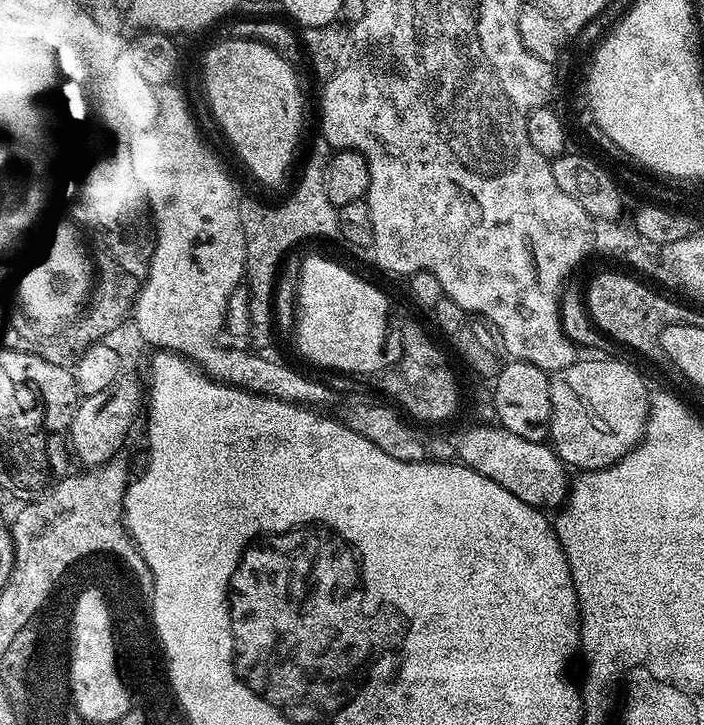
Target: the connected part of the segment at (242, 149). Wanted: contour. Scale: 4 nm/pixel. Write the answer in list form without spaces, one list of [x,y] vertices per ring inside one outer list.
[[[224,38],[221,44],[214,45],[204,56],[204,88],[208,91],[212,116],[220,123],[225,138],[236,147],[241,162],[262,183],[282,183],[292,164],[292,155],[300,140],[300,127],[304,124],[304,96],[300,93],[302,85],[292,64],[286,62],[278,50],[262,42]]]

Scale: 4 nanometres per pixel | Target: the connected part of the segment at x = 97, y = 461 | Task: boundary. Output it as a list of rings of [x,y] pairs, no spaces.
[[[116,386],[111,389],[99,401],[100,405],[96,408],[97,401],[92,398],[85,399],[77,407],[72,424],[69,428],[69,445],[73,457],[81,460],[85,469],[91,470],[100,467],[102,464],[115,461],[120,452],[120,447],[128,440],[128,435],[132,432],[132,427],[136,424],[136,419],[141,419],[142,409],[145,407],[146,400],[136,388],[120,388]]]

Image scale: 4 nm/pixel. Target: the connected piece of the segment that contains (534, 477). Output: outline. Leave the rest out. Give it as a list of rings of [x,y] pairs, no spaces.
[[[491,423],[470,428],[458,440],[458,456],[467,468],[473,468],[486,480],[494,482],[497,488],[510,490],[514,498],[522,498],[522,502],[541,510],[559,509],[567,501],[570,472],[555,448],[544,442],[518,438],[518,434],[510,434],[510,430]]]

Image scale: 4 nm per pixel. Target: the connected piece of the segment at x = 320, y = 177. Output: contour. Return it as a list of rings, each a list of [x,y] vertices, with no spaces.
[[[322,138],[312,148],[312,157],[304,168],[304,177],[296,188],[296,193],[285,204],[276,204],[271,208],[260,200],[241,199],[240,217],[246,238],[246,288],[252,297],[248,300],[248,316],[252,319],[252,340],[255,347],[264,350],[272,336],[272,291],[276,288],[276,275],[280,272],[280,263],[284,255],[295,244],[303,240],[312,240],[315,236],[336,236],[340,230],[340,213],[330,202],[328,193],[328,169],[332,162],[334,149]]]

